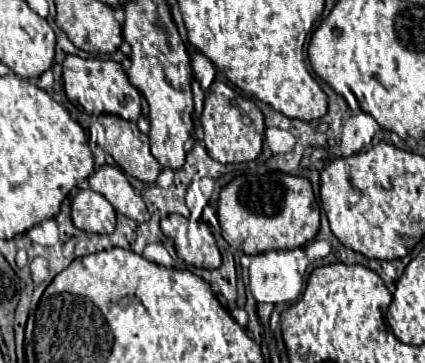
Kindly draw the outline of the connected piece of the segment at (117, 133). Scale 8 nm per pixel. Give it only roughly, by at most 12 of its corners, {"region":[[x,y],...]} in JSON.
{"region":[[101,114],[89,127],[104,149],[132,177],[154,183],[162,165],[134,121]]}

